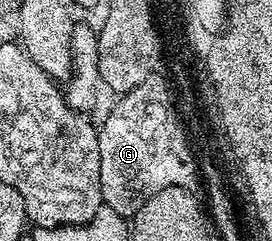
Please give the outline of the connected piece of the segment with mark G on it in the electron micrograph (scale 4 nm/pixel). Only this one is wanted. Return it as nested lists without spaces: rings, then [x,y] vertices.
[[[154,77],[144,80],[133,90],[119,95],[112,106],[112,111],[98,126],[98,156],[100,157],[100,197],[107,209],[125,216],[137,214],[158,192],[177,186],[183,190],[192,190],[198,180],[198,163],[189,141],[188,131],[180,122],[179,116],[172,118],[164,83],[166,79]]]

